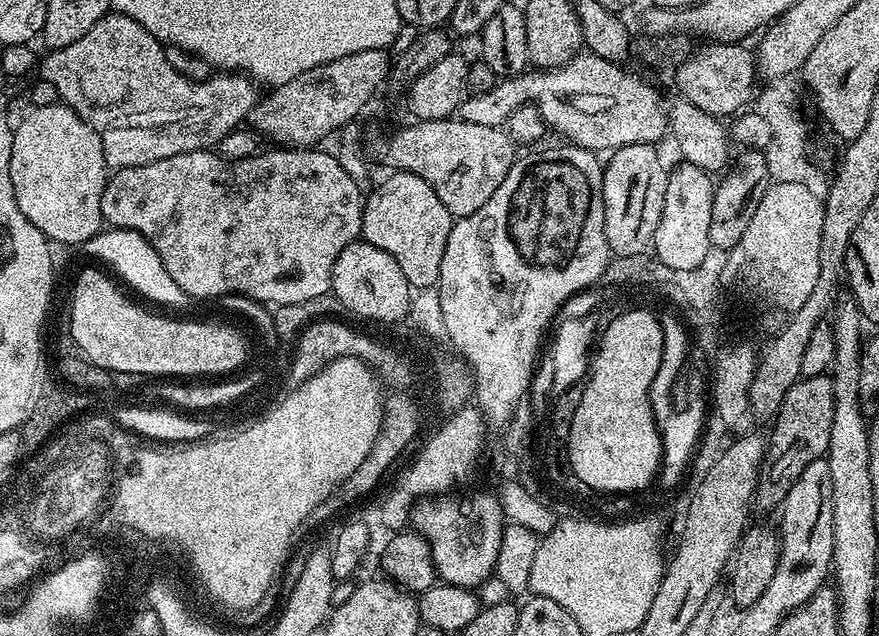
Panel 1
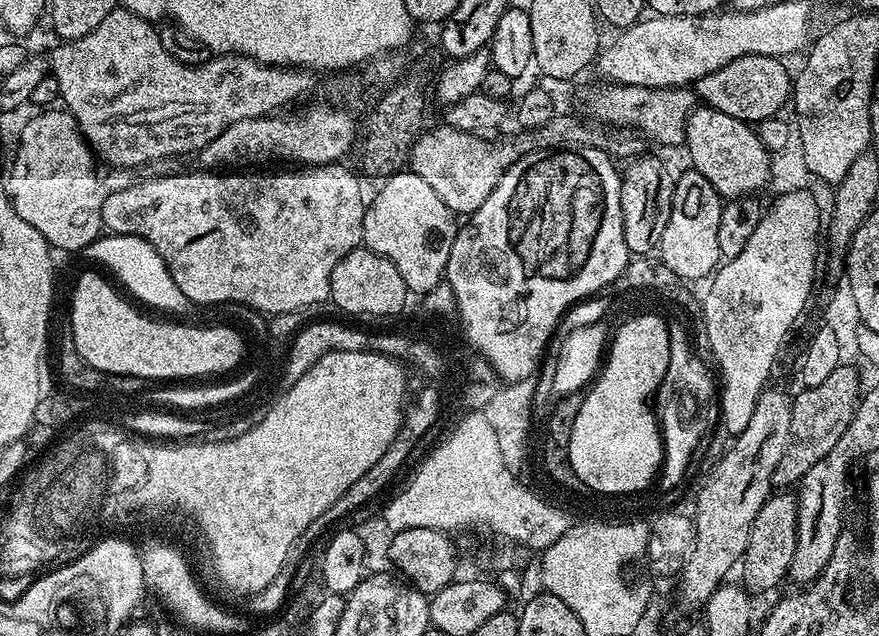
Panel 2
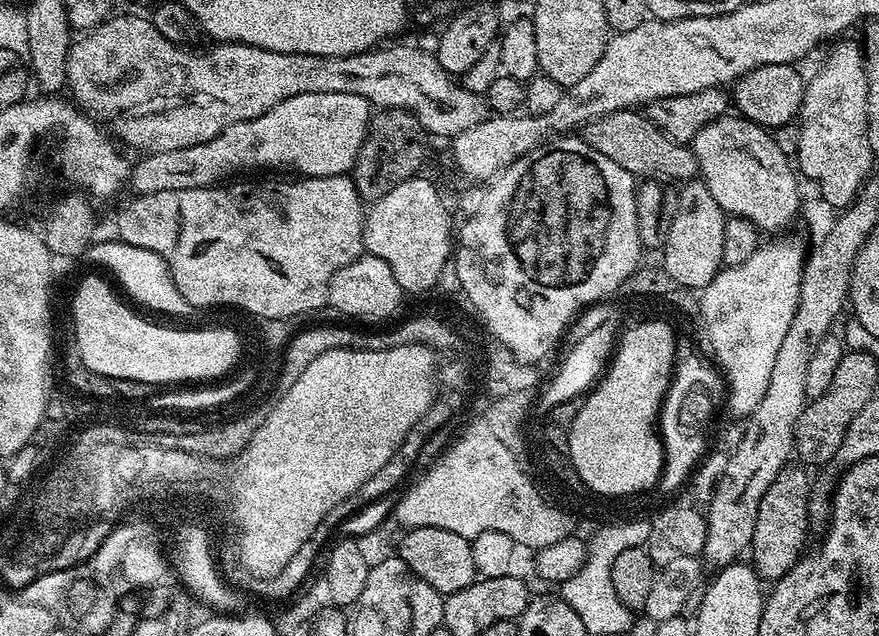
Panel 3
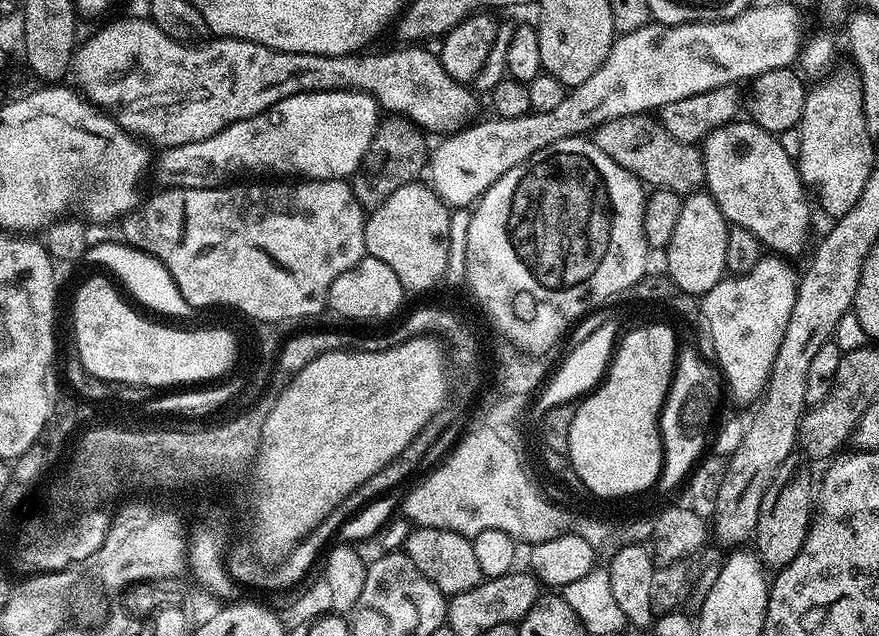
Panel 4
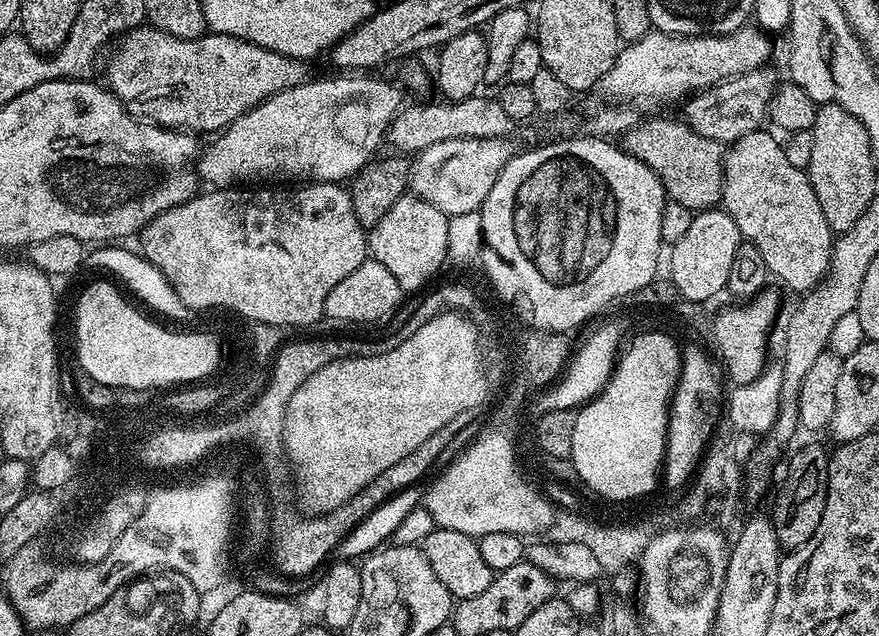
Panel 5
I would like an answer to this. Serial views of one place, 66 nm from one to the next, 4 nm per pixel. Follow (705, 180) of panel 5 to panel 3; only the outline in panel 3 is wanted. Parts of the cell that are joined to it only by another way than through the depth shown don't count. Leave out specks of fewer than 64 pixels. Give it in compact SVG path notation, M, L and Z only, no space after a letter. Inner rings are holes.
M640 110L611 112L602 118L591 120L582 129L582 139L594 150L598 150L598 154L606 154L610 162L618 162L622 170L631 172L637 178L663 178L665 181L687 182L698 172L696 155L691 147L675 144Z

